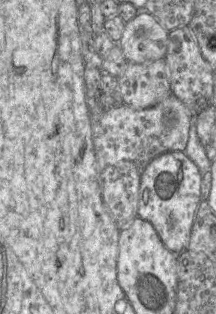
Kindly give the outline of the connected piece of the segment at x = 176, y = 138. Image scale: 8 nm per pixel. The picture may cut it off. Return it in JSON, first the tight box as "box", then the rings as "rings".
{"box":[91,93,194,230],"rings":[[[170,93],[163,100],[148,108],[133,108],[121,104],[111,109],[105,109],[100,116],[91,117],[91,135],[101,198],[105,209],[119,230],[138,217],[138,197],[142,171],[153,158],[164,152],[184,151],[194,116],[179,98]]]}

